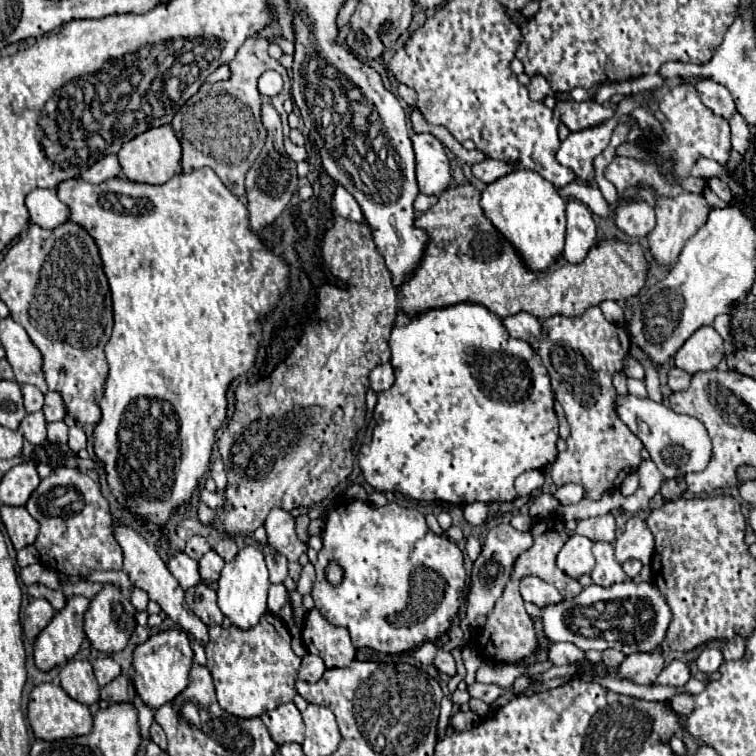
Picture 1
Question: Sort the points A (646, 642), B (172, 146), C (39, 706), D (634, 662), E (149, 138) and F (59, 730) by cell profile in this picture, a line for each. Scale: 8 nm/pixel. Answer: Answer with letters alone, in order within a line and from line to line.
A
B E
C F
D

